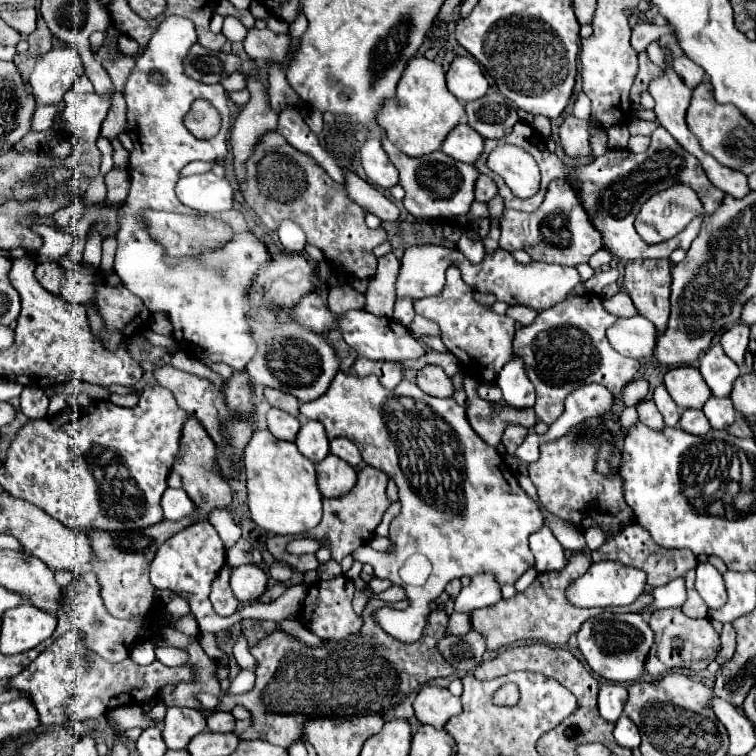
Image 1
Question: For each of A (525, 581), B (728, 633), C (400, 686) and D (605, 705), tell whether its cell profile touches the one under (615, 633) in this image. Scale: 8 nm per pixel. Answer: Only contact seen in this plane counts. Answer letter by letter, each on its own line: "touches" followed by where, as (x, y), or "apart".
A: apart
B: apart
C: apart
D: touches (612, 681)

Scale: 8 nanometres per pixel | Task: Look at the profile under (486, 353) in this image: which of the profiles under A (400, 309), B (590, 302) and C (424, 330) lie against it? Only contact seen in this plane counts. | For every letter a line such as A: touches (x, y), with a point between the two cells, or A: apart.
A: touches (413, 307)
B: touches (513, 338)
C: touches (431, 320)

